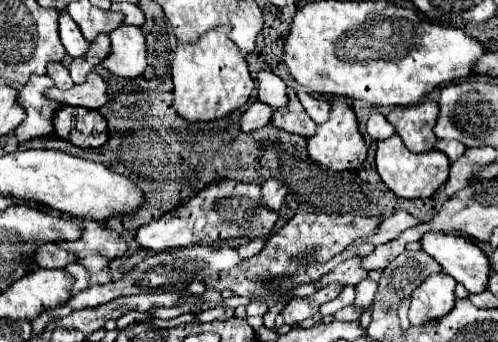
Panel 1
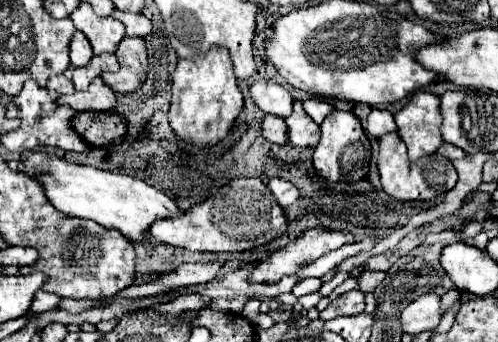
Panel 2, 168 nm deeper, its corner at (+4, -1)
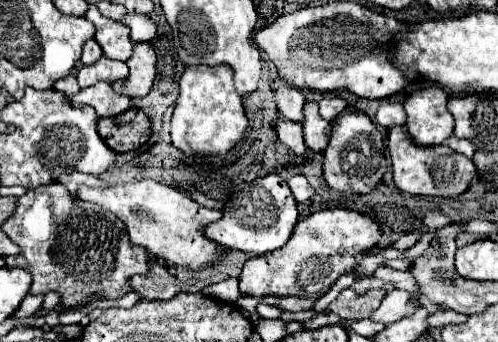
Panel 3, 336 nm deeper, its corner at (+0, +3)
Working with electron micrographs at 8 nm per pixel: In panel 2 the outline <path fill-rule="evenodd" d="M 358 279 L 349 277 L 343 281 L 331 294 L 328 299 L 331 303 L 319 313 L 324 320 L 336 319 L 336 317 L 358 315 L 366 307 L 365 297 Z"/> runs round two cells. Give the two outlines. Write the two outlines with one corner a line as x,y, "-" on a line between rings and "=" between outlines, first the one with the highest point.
349,277
345,281
343,281
334,291
332,291
331,294
329,294
328,299
330,301
334,301
338,295
341,295
342,293
345,293
347,291
362,291
361,287
359,287
358,279
355,277
=
358,290
342,293
324,311
319,313
319,317
324,320
331,320
336,319
336,317
358,315
366,307
364,298
363,292

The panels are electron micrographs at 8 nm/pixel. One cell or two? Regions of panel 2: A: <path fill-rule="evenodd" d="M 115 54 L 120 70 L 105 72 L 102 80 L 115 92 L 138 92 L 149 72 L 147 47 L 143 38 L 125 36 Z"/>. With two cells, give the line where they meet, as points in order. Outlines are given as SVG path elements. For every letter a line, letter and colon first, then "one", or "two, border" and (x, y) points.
A: one

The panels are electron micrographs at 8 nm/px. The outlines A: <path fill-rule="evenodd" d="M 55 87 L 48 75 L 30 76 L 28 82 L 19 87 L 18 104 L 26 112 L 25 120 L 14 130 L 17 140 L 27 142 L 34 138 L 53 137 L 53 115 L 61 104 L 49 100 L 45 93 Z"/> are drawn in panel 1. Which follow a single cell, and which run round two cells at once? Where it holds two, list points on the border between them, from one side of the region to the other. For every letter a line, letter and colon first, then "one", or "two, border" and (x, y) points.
A: one

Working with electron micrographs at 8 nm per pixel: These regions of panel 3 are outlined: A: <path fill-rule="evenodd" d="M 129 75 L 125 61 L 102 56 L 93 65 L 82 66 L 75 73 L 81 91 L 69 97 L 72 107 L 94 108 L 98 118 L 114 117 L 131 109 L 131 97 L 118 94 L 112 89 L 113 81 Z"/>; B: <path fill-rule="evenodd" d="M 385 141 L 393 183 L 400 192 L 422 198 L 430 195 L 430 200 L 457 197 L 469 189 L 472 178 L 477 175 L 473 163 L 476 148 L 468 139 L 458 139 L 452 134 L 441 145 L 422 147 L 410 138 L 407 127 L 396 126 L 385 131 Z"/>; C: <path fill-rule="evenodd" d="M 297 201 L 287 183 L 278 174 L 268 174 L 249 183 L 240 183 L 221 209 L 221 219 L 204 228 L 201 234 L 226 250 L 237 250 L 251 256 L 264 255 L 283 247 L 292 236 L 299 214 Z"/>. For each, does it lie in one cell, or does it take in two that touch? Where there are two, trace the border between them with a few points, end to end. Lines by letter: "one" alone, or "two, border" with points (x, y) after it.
A: two, border (111, 83), (99, 81), (81, 89)
B: two, border (442, 144), (457, 151), (472, 160)
C: one

